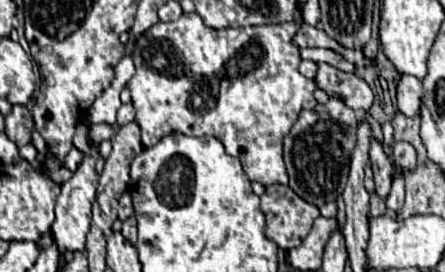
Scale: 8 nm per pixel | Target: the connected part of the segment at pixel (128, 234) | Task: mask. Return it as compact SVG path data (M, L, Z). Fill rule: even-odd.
M128 217L122 225L122 231L120 231L132 245L136 245L136 217Z

